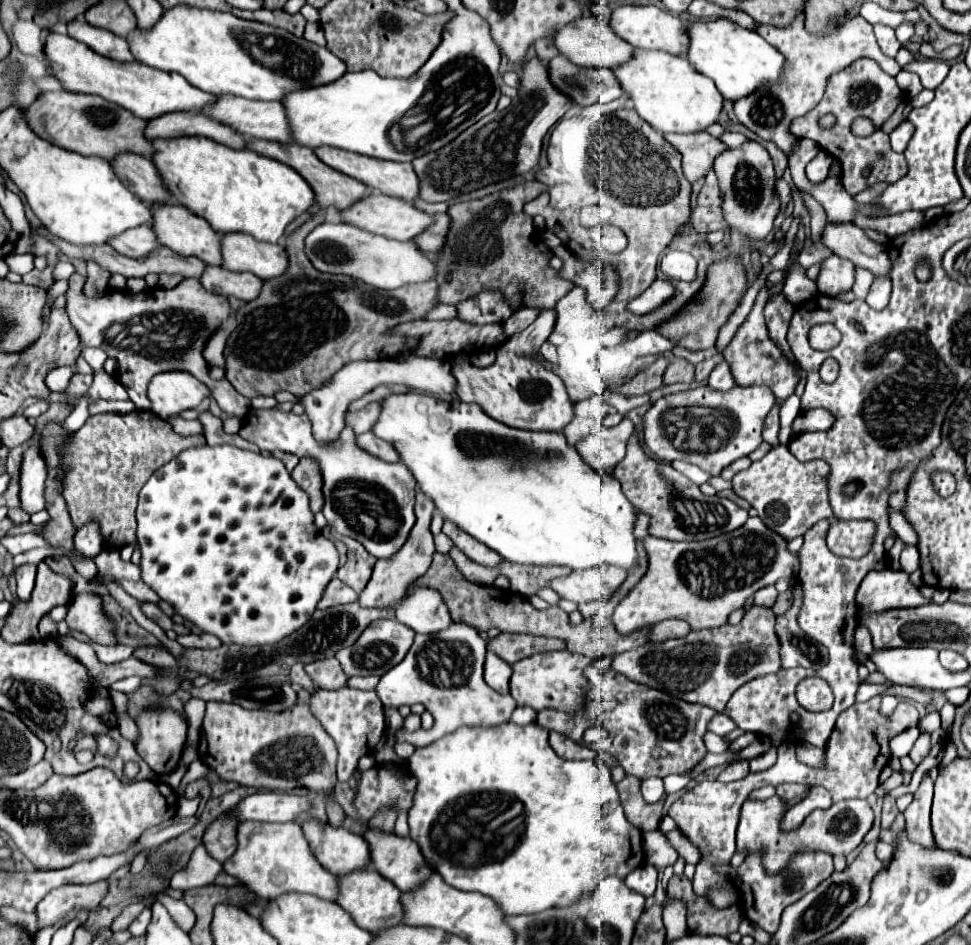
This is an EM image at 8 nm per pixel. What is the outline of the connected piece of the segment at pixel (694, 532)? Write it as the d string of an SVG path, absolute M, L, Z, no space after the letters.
M630 437L626 457L616 465L612 475L622 483L624 495L640 513L650 513L650 535L668 541L704 541L722 533L730 533L742 527L748 519L748 511L738 507L730 499L718 495L704 495L690 479L672 469L668 463L656 463L646 457L638 447L636 437Z

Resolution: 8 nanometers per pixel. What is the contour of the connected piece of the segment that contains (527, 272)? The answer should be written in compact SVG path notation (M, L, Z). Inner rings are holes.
M528 181L512 189L488 195L484 199L450 205L452 229L438 261L438 301L462 303L480 291L498 291L510 303L512 311L532 307L554 307L574 285L560 277L560 271L550 267L552 251L542 241L532 219L524 215L524 203L536 199L546 187L538 181Z

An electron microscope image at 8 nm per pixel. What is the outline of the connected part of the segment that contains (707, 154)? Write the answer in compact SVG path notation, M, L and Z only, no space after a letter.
M668 133L664 135L674 147L682 153L682 171L690 183L696 183L708 175L714 167L714 159L726 151L728 147L712 137L710 133L696 133L696 135L680 135Z

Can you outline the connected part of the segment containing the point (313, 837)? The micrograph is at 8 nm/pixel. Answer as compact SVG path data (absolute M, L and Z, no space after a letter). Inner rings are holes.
M316 821L302 823L304 835L310 843L314 857L326 871L334 875L348 875L372 867L370 847L362 835L354 835L346 829L320 825Z

